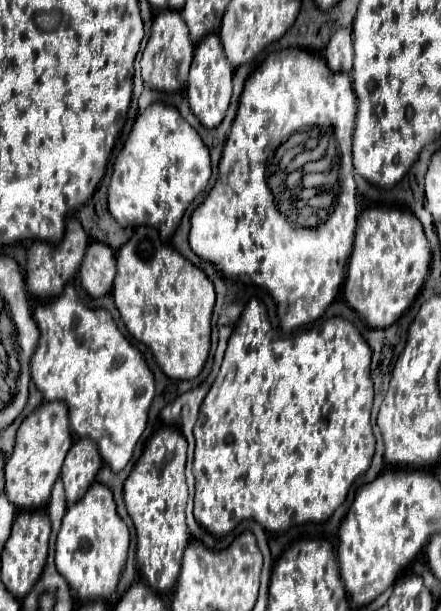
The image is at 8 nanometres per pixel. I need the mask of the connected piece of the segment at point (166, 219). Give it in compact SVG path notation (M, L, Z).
M153 103L137 117L115 161L107 207L121 227L155 227L163 241L167 241L179 227L191 201L207 187L209 177L209 149L197 131L175 107Z

